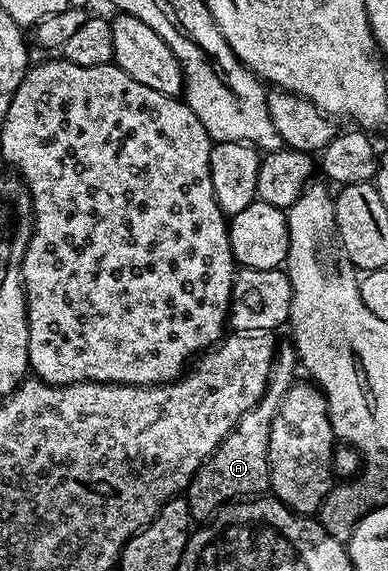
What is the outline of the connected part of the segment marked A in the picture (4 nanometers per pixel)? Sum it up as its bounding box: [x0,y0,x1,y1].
[184,343,300,522]

